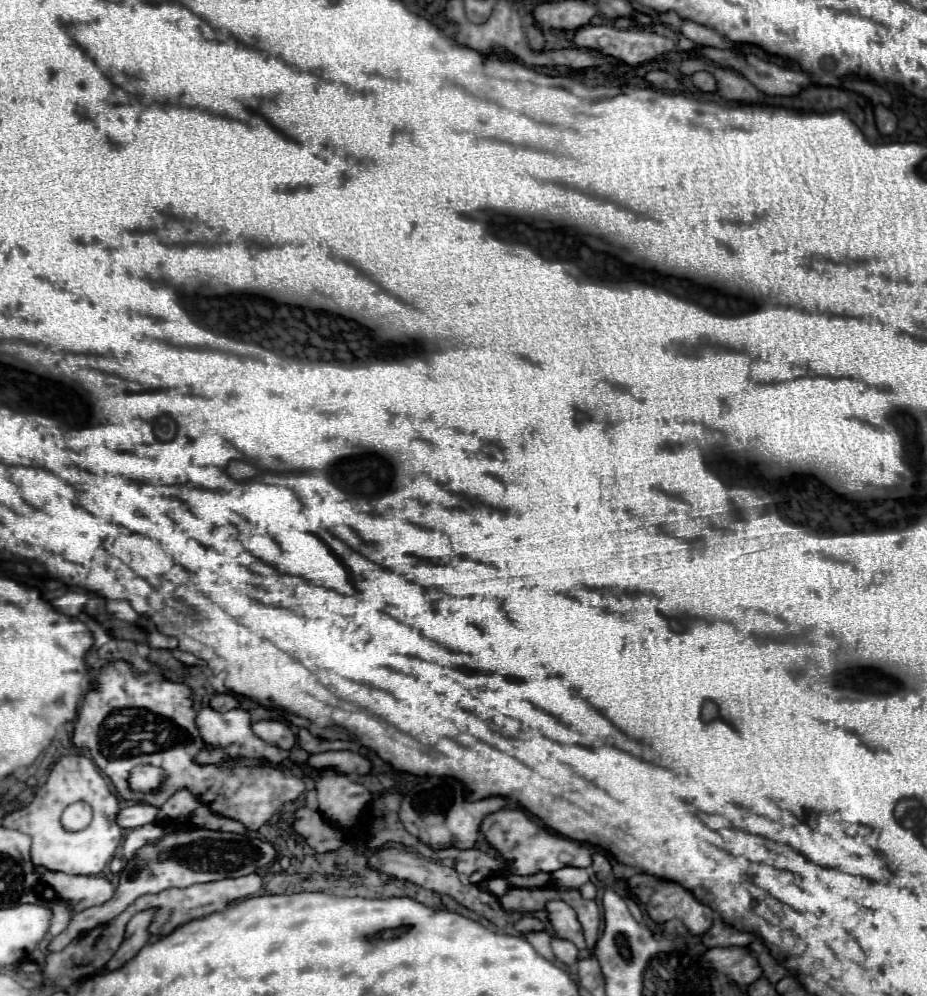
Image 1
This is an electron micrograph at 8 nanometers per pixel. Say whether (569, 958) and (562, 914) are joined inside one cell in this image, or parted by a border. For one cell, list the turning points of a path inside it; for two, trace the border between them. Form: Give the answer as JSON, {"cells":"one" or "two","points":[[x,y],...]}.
{"cells":"two","points":[[553,936],[562,939],[562,941],[573,942],[573,944],[582,953]]}

